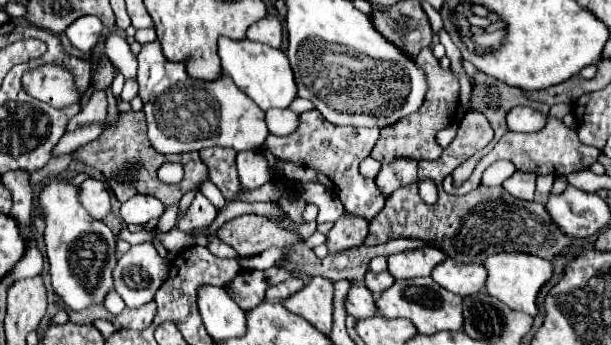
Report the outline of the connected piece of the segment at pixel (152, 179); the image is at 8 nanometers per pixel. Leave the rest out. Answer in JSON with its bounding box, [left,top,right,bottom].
[74,111,208,207]

